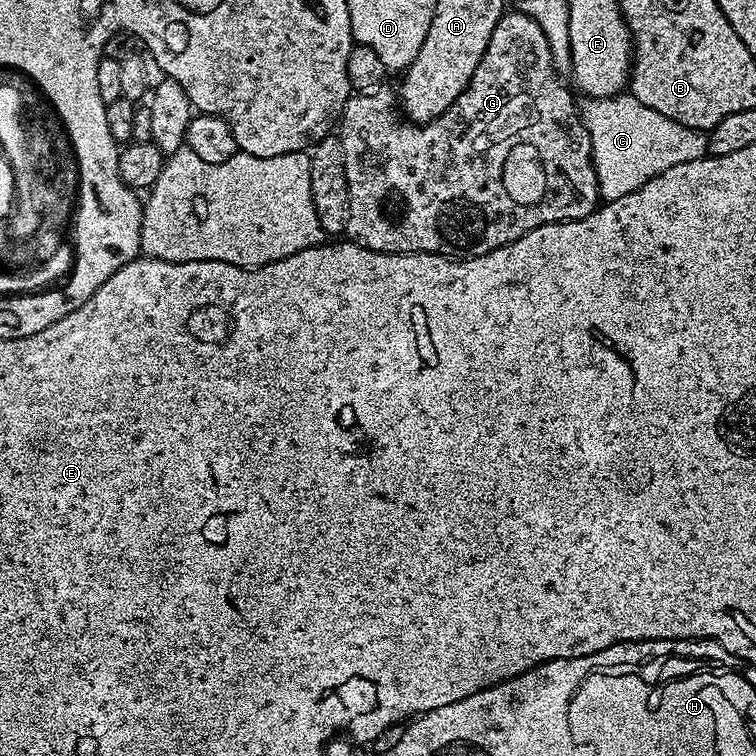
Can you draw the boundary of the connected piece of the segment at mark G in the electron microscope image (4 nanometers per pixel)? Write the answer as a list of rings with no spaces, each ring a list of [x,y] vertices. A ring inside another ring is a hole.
[[[519,10],[505,11],[504,16],[496,29],[490,34],[490,46],[486,46],[486,54],[482,54],[482,62],[478,62],[478,70],[470,78],[466,90],[458,94],[458,98],[438,118],[434,118],[428,124],[424,124],[424,132],[408,132],[404,136],[404,144],[392,144],[400,156],[396,156],[396,164],[404,164],[408,172],[404,172],[401,178],[399,199],[404,199],[403,227],[412,224],[412,232],[420,236],[420,240],[428,240],[428,248],[440,248],[440,240],[444,240],[444,248],[452,248],[452,258],[467,258],[469,256],[481,256],[495,248],[501,248],[503,244],[512,244],[521,240],[530,230],[534,230],[543,224],[562,224],[565,220],[584,220],[589,216],[600,200],[598,190],[598,178],[594,174],[594,162],[592,161],[592,147],[590,146],[590,134],[584,125],[584,118],[578,104],[572,101],[573,89],[560,81],[558,65],[552,58],[550,42],[534,22],[532,16]]]

